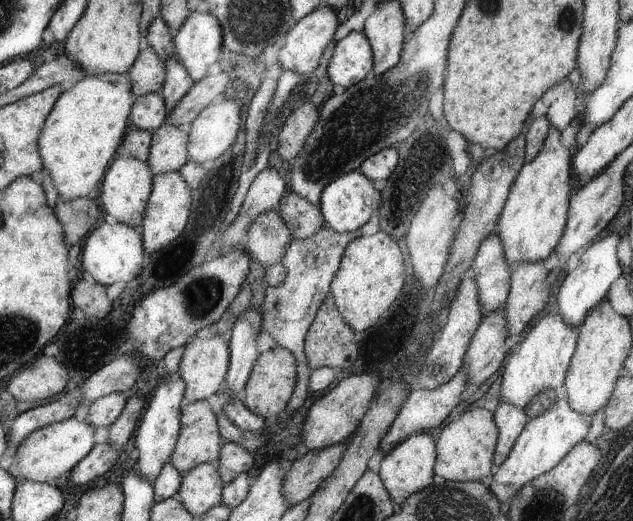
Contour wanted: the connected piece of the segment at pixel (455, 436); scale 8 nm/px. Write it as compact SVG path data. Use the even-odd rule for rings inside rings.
M484 408L465 412L458 420L446 424L438 436L439 460L436 460L435 474L446 481L481 481L495 470L497 442L498 430L493 412Z

